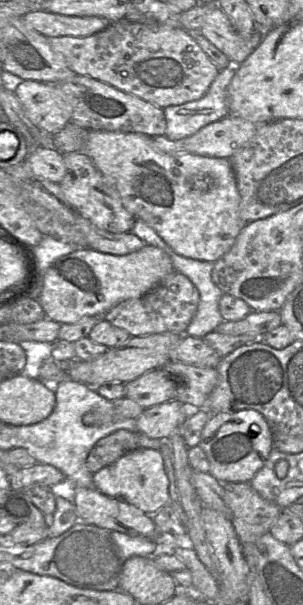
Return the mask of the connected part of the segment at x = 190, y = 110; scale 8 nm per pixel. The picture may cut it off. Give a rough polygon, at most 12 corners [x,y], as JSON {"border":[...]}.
{"border":[[236,66],[219,71],[200,99],[163,108],[164,136],[186,138],[228,116]]}

